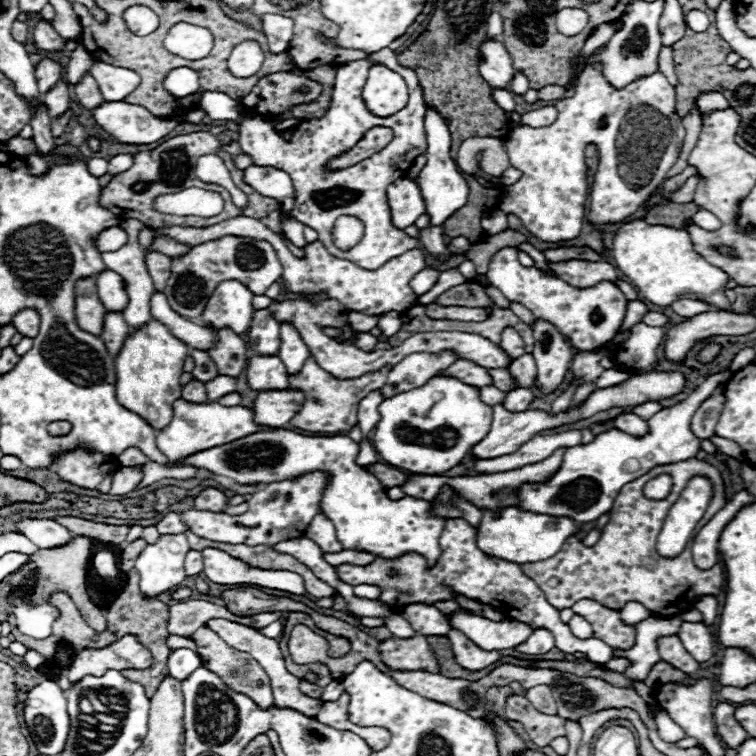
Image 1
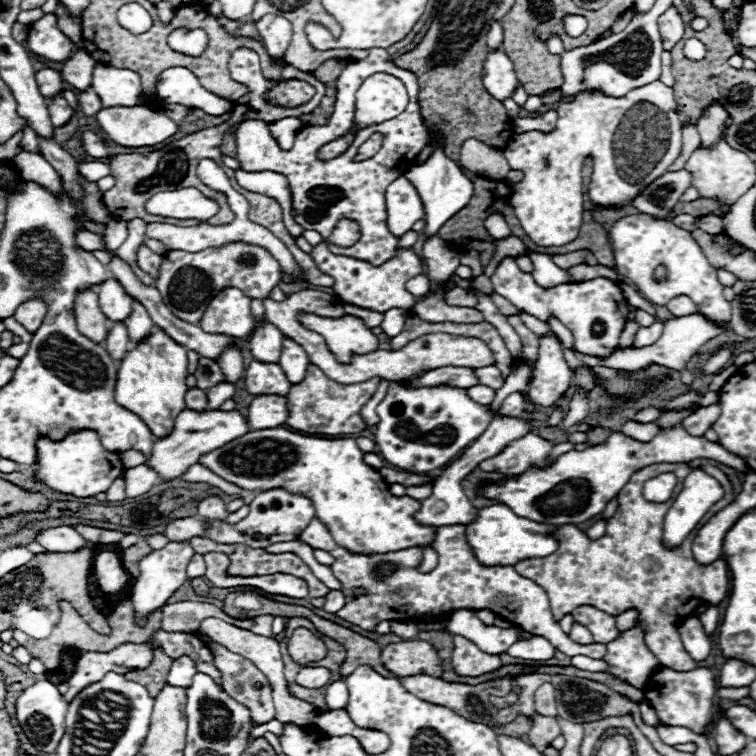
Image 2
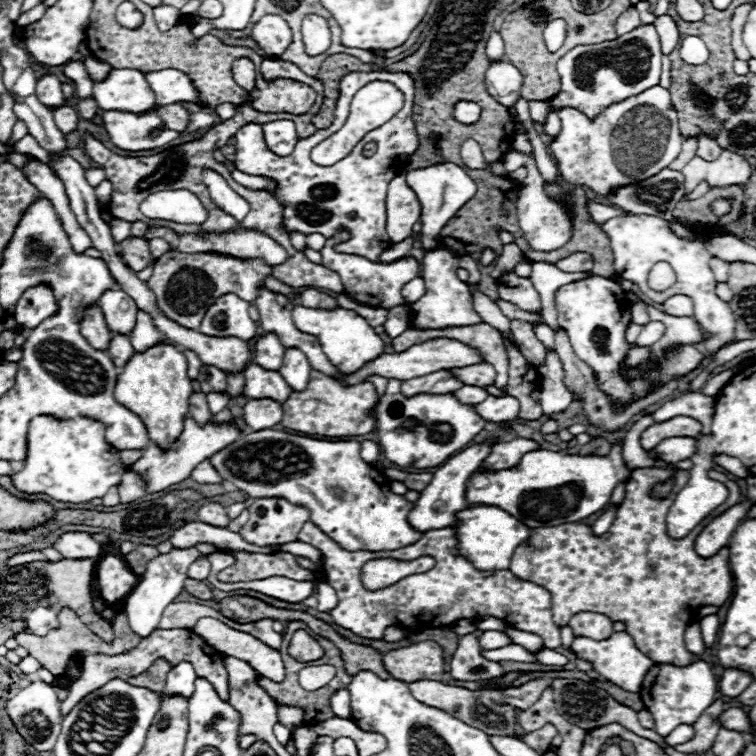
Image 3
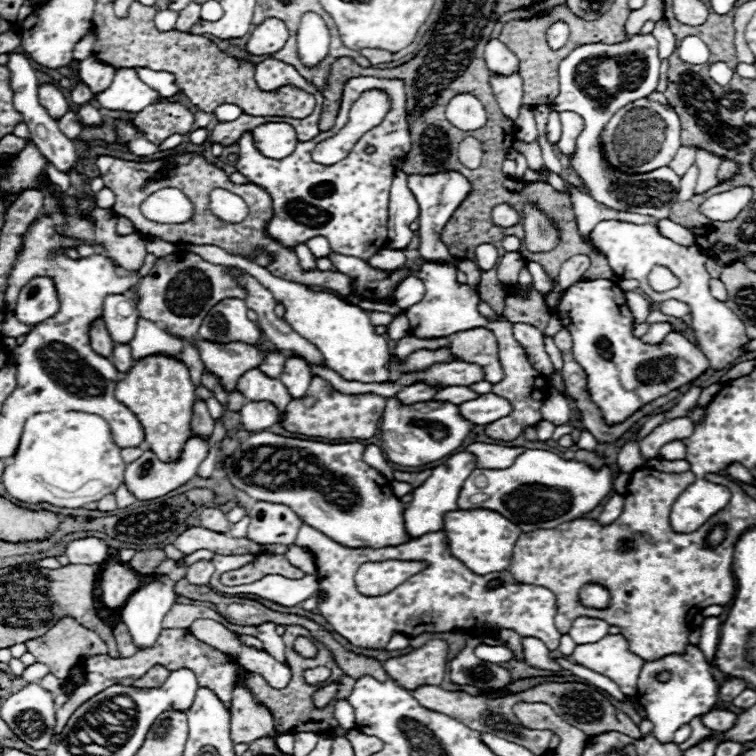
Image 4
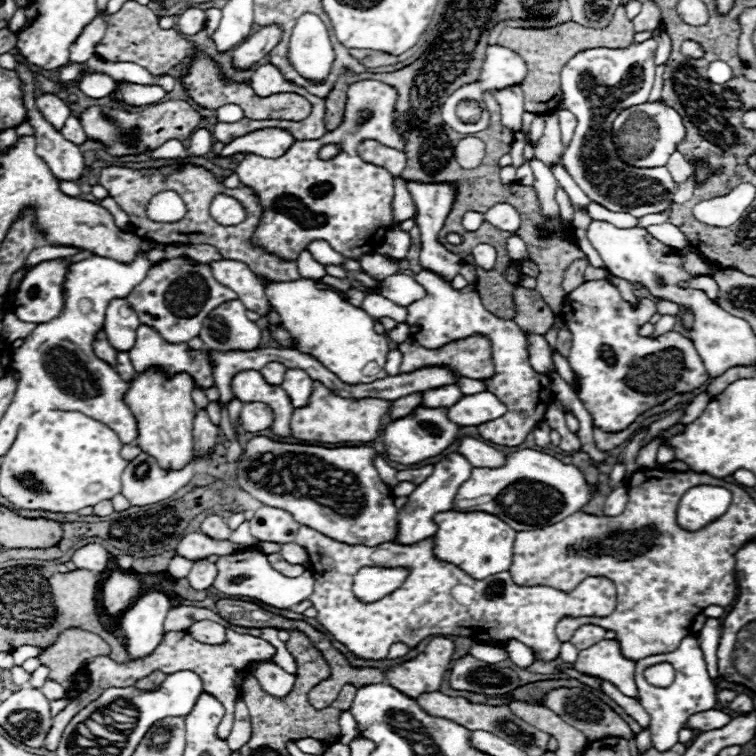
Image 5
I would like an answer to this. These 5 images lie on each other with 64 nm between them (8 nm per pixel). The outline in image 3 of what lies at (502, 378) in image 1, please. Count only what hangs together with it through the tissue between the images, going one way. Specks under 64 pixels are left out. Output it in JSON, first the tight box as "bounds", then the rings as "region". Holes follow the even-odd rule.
{"bounds":[452,364,494,386],"region":[[[476,364],[466,368],[452,368],[456,376],[464,384],[476,384],[476,386],[494,386],[494,368],[492,364]]]}

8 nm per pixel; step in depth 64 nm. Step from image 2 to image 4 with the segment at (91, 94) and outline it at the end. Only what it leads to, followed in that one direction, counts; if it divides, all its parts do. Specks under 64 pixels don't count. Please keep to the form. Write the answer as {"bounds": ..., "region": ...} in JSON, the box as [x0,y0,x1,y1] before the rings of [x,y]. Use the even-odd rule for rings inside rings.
{"bounds":[78,104,100,126],"region":[[[82,104],[82,106],[78,106],[78,118],[80,118],[82,124],[92,126],[92,124],[100,122],[100,112],[98,112],[98,108],[92,106],[92,104]]]}

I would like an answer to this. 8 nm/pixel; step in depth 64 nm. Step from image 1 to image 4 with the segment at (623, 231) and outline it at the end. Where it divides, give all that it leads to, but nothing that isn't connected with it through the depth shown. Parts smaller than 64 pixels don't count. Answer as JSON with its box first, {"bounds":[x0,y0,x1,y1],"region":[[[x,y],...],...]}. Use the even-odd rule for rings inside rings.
{"bounds":[592,220,750,370],"region":[[[620,220],[600,222],[592,230],[592,240],[596,244],[600,244],[600,248],[608,256],[608,264],[616,272],[616,276],[628,278],[628,280],[630,278],[638,280],[640,288],[648,296],[648,300],[664,302],[670,298],[678,298],[678,300],[684,300],[692,308],[692,330],[696,334],[694,338],[712,368],[720,370],[742,354],[738,348],[742,344],[746,344],[750,338],[744,334],[744,324],[738,320],[738,316],[724,302],[710,296],[708,282],[712,276],[706,270],[706,262],[710,256],[698,244],[680,246],[680,244],[672,242],[670,238],[662,236],[658,232],[656,224],[632,224],[632,222],[620,222]],[[654,264],[668,266],[674,272],[674,276],[678,276],[680,286],[674,290],[668,290],[668,292],[654,292],[648,286],[648,272],[652,270]]]}

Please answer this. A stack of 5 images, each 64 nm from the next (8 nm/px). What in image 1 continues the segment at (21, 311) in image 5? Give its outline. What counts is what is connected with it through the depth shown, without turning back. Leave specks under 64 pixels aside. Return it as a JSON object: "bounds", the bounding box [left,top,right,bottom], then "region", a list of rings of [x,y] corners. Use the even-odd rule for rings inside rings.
{"bounds":[12,310,40,338],"region":[[[22,310],[14,316],[12,324],[18,328],[18,332],[22,336],[34,338],[38,334],[38,326],[40,326],[40,316],[36,310]]]}

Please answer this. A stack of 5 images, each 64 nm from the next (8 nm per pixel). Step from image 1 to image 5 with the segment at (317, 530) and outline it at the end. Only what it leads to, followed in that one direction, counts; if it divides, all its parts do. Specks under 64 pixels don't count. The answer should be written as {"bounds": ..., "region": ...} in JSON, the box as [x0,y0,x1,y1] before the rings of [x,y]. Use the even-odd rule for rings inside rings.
{"bounds":[294,526,616,662],"region":[[[300,526],[298,536],[294,540],[298,546],[306,548],[312,564],[312,576],[316,576],[316,588],[310,596],[312,606],[318,610],[318,622],[338,640],[342,642],[350,652],[354,652],[358,658],[364,660],[380,660],[388,656],[388,648],[394,642],[404,642],[410,648],[414,648],[422,638],[432,634],[444,634],[444,636],[466,636],[474,642],[488,642],[496,646],[504,646],[508,638],[516,638],[524,642],[528,648],[538,652],[538,658],[542,662],[552,662],[560,652],[560,640],[554,632],[558,620],[562,616],[582,616],[582,614],[598,614],[604,616],[604,610],[616,608],[616,588],[606,578],[586,578],[578,584],[578,588],[570,594],[564,594],[560,590],[548,588],[548,586],[518,586],[510,572],[500,572],[496,576],[488,576],[484,580],[474,580],[466,572],[462,572],[458,566],[438,560],[434,554],[434,538],[420,540],[420,544],[380,544],[380,546],[350,546],[336,542],[314,528]],[[362,566],[406,566],[410,568],[410,576],[406,582],[390,592],[388,596],[376,600],[376,602],[360,602],[352,592],[352,576]],[[458,588],[468,588],[470,598],[468,602],[460,602],[456,598]]]}

